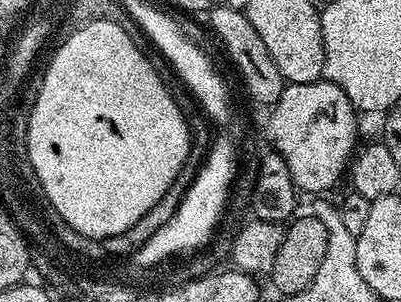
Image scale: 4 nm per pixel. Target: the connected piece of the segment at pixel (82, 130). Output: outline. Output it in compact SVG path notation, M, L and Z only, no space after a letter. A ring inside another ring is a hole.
M98 20L73 30L68 36L70 36L69 39L57 49L56 56L51 56L47 60L44 80L41 81L37 90L36 104L29 117L28 152L32 168L38 181L42 181L42 187L52 187L52 193L58 193L58 195L64 193L64 195L78 195L80 197L80 205L72 205L72 207L80 207L77 232L87 238L99 239L101 235L113 232L122 234L143 216L142 209L148 211L154 208L159 198L170 189L179 170L182 169L182 165L187 159L188 150L192 145L192 138L189 135L188 123L184 115L179 111L174 97L168 91L164 75L161 74L158 67L156 71L155 65L144 56L143 49L131 39L133 36L129 32L124 31L116 23Z

